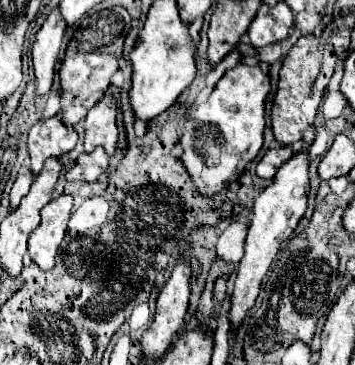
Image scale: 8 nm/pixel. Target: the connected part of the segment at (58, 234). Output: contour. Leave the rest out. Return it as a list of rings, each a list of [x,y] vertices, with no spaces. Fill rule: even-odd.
[[[58,195],[42,209],[40,213],[42,221],[28,237],[28,253],[32,261],[44,271],[54,267],[54,257],[64,239],[70,209],[72,209],[72,195]]]

